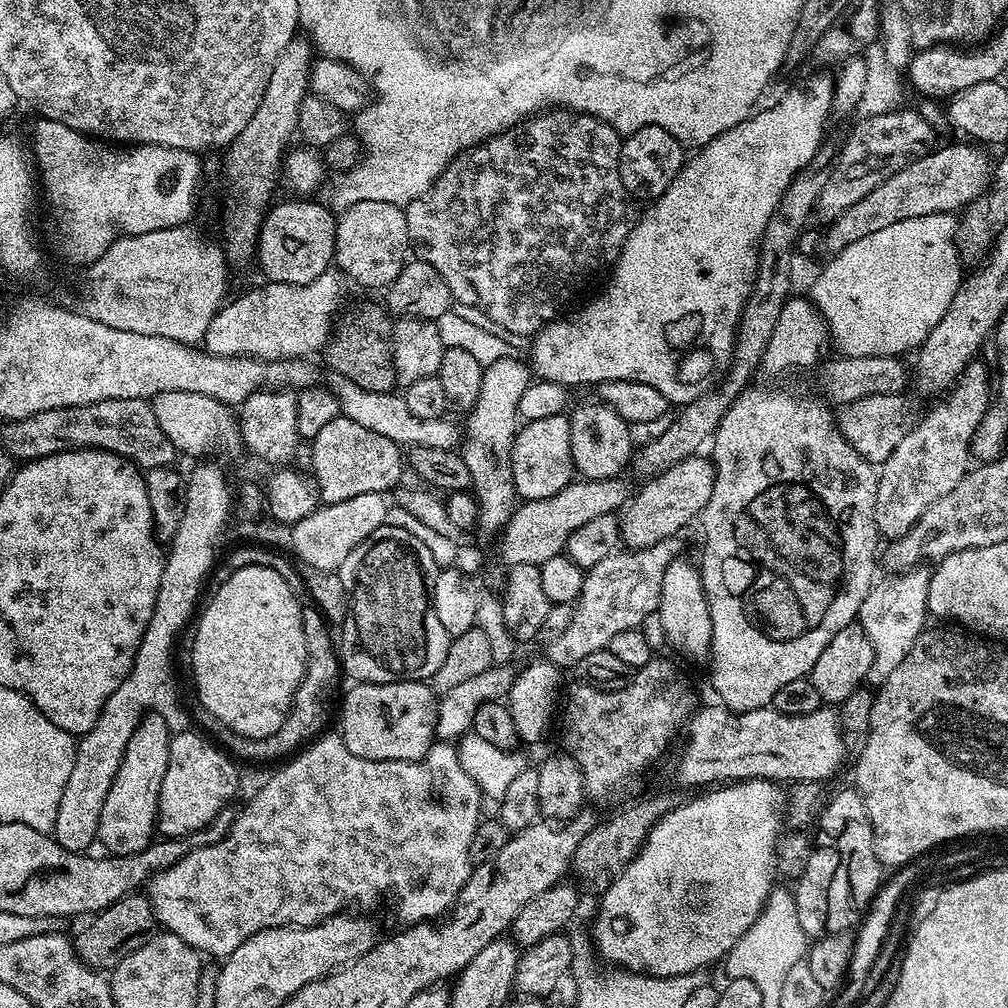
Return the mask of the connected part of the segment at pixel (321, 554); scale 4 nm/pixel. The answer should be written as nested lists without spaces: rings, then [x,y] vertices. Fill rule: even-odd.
[[[383,493],[355,495],[346,502],[324,504],[291,527],[292,546],[302,564],[320,571],[339,571],[354,546],[387,523],[389,505]]]

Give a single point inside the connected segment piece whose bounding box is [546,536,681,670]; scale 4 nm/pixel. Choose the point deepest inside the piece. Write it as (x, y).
(617, 594)

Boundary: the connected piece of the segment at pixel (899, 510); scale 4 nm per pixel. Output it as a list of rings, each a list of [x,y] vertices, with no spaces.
[[[982,360],[969,363],[952,388],[939,400],[917,425],[909,427],[893,454],[879,467],[875,524],[877,533],[888,540],[905,536],[918,518],[939,498],[950,494],[969,471],[972,442],[992,404],[987,366]]]

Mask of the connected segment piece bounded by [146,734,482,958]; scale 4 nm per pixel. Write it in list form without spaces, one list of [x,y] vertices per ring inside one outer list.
[[[328,735],[313,739],[303,751],[293,755],[287,763],[280,766],[285,768],[278,769],[261,786],[260,793],[245,806],[244,812],[242,808],[236,821],[232,823],[232,828],[221,840],[201,848],[193,848],[178,862],[174,862],[174,866],[159,872],[148,881],[146,895],[152,904],[157,921],[205,957],[227,958],[238,946],[242,946],[242,942],[246,942],[246,938],[258,934],[264,928],[305,928],[311,924],[319,924],[327,916],[335,916],[351,909],[348,908],[351,904],[372,904],[387,892],[396,896],[397,902],[400,903],[400,916],[404,919],[405,925],[432,922],[443,917],[451,909],[462,886],[466,886],[474,867],[470,858],[470,842],[482,819],[482,793],[474,778],[462,770],[455,747],[448,742],[436,742],[421,760],[371,760],[358,758],[358,754],[350,754],[350,750],[344,744],[343,735]]]

